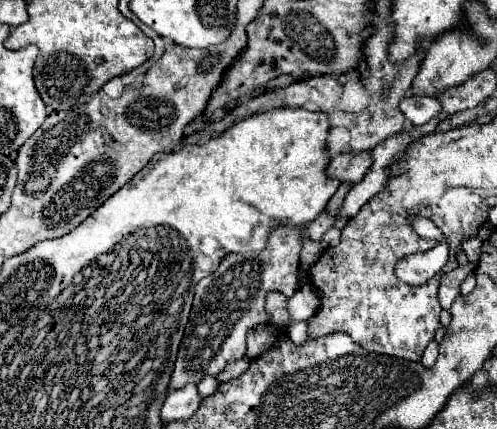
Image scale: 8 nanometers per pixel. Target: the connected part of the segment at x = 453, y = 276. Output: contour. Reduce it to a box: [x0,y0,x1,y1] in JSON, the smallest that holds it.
[438,264,476,310]

